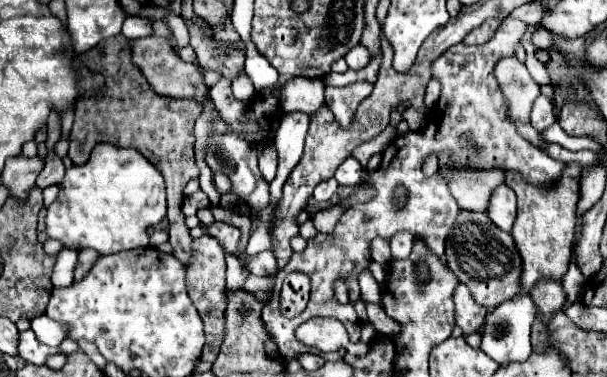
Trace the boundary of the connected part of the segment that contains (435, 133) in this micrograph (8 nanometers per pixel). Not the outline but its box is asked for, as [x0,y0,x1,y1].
[263,17,565,361]

